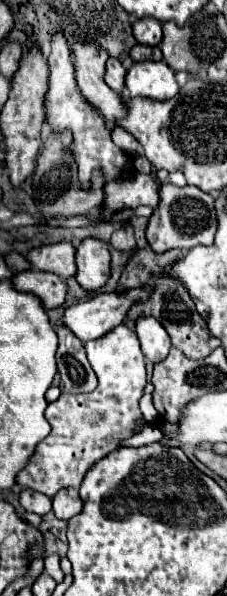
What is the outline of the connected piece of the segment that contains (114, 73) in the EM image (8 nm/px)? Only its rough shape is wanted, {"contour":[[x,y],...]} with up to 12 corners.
{"contour":[[107,59],[103,79],[113,91],[125,89],[127,69]]}

